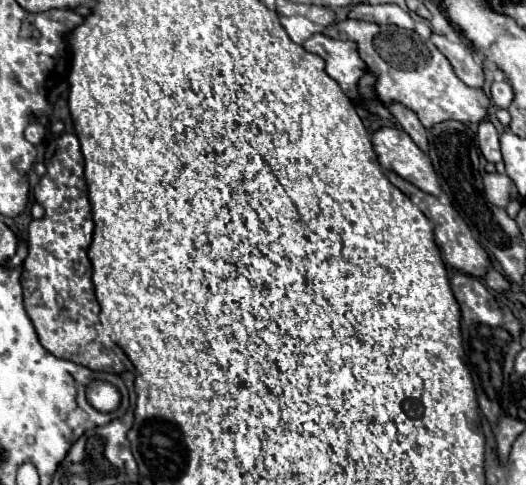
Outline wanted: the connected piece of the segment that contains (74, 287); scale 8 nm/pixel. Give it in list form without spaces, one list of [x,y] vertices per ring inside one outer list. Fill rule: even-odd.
[[[75,133],[53,137],[45,149],[45,173],[35,187],[35,199],[45,209],[43,219],[29,225],[29,255],[21,271],[23,301],[29,319],[39,331],[41,345],[59,359],[73,361],[93,371],[125,373],[133,371],[127,355],[113,343],[103,343],[97,331],[99,303],[91,281],[91,261],[85,253],[93,239],[91,203],[83,177],[83,155]]]

